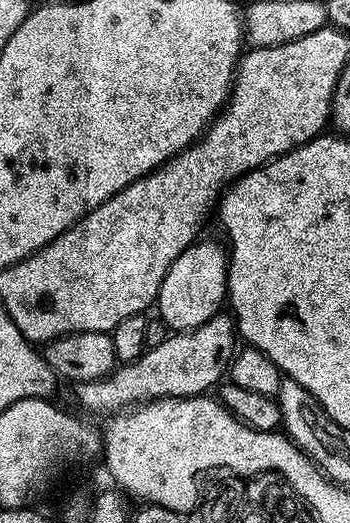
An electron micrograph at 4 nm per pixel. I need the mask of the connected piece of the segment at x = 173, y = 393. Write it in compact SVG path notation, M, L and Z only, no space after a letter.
M217 314L188 332L168 334L157 348L149 347L136 360L120 364L101 380L76 384L76 400L86 411L108 418L149 400L202 396L221 383L220 375L225 375L226 362L231 361L237 348L238 333L231 315Z

